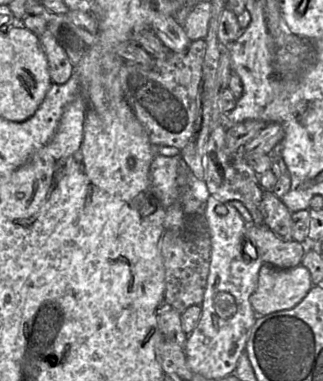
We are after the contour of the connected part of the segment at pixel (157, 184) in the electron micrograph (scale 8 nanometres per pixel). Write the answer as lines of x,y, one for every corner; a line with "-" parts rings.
181,153
175,156
155,155
150,165
149,177
152,193
164,208
178,199
178,185
189,186
194,197
202,203
210,195
205,180
194,177

